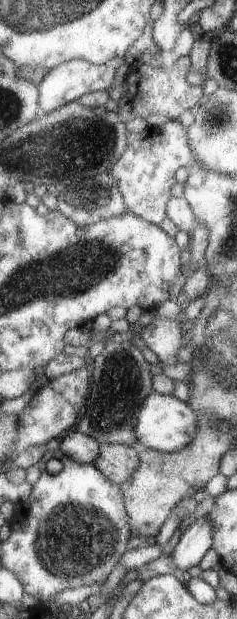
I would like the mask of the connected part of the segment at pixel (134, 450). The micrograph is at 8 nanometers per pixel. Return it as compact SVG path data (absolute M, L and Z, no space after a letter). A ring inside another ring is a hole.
M103 444L101 457L93 464L114 484L121 485L139 469L139 448L129 444Z

